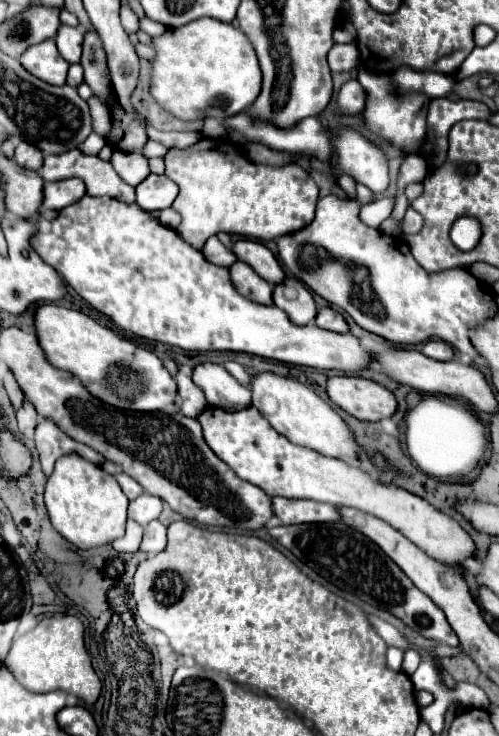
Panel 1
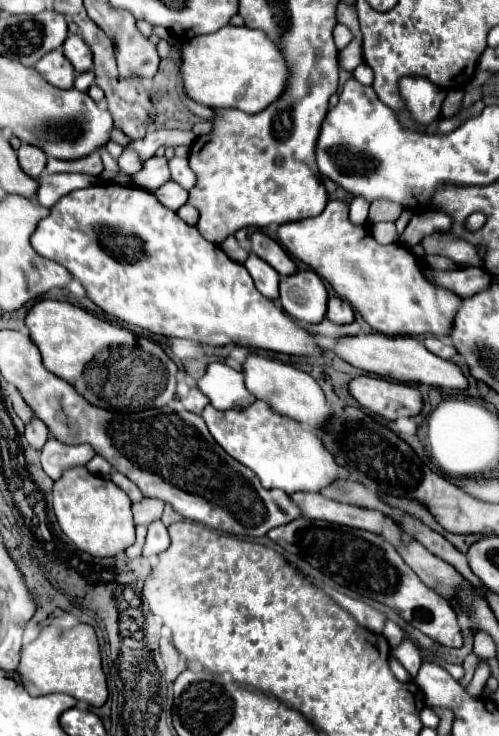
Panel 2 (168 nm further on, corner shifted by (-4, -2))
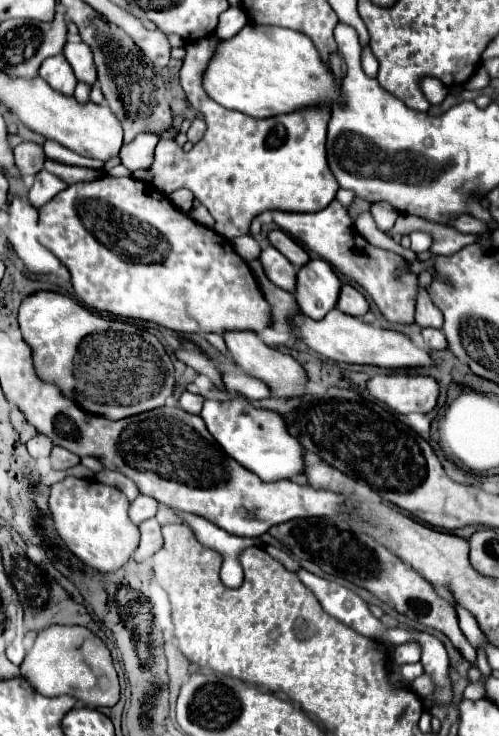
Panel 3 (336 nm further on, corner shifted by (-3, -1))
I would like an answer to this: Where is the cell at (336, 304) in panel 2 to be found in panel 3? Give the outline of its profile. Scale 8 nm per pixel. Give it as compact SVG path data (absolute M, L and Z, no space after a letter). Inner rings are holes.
M347 283L341 289L337 309L341 309L343 313L349 313L349 315L355 315L355 317L363 317L369 311L369 301L361 291L357 291L353 285Z

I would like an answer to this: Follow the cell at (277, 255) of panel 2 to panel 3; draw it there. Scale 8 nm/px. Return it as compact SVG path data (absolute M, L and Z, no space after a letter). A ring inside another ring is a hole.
M275 229L269 233L269 243L275 245L281 253L285 253L285 257L289 257L289 261L293 261L293 265L297 267L303 267L311 259L309 253L281 229Z

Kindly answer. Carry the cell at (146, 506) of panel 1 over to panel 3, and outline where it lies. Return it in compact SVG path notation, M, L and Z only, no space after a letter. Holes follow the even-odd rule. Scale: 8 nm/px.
M139 495L129 507L129 517L135 525L141 525L145 519L155 517L155 513L157 513L157 501L147 495Z

